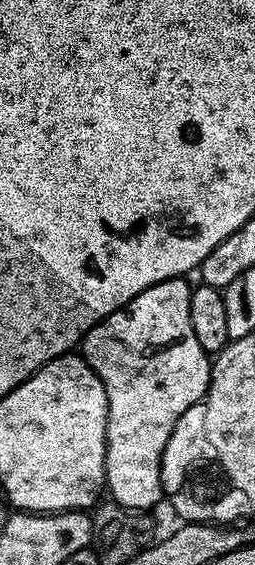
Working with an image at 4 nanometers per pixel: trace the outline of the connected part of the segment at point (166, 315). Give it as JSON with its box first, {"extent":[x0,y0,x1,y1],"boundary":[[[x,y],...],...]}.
{"extent":[82,278,212,512],"boundary":[[[171,278],[170,280],[162,280],[158,284],[154,284],[150,288],[146,288],[146,292],[138,292],[138,296],[134,296],[134,300],[130,300],[130,304],[126,304],[122,308],[118,308],[110,316],[106,316],[97,326],[92,326],[82,339],[82,356],[90,364],[90,368],[98,376],[98,380],[102,380],[102,388],[106,388],[106,400],[108,401],[108,423],[106,424],[106,456],[104,457],[104,480],[106,490],[111,501],[117,502],[120,506],[126,508],[134,508],[145,512],[151,511],[151,506],[156,506],[162,502],[162,487],[160,485],[160,469],[162,468],[162,456],[166,444],[172,435],[172,429],[178,424],[178,420],[187,410],[196,402],[204,401],[205,394],[208,393],[208,384],[212,380],[212,362],[210,356],[202,348],[202,344],[198,344],[198,340],[194,336],[194,327],[190,324],[190,296],[193,287],[188,286],[189,279]]]}

